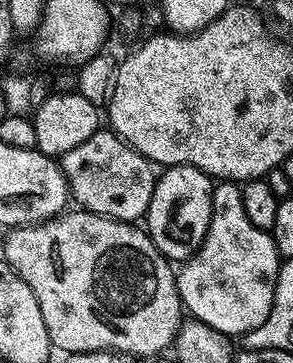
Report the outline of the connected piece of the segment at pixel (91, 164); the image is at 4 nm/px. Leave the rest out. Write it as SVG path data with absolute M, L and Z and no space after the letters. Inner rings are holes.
M111 130L94 132L89 138L85 138L79 146L73 146L71 150L61 156L61 171L74 203L80 209L126 222L139 222L146 217L147 207L153 198L157 179L156 173L154 171L151 173L150 167L152 168L152 165L146 156L135 151L126 140L122 140Z

